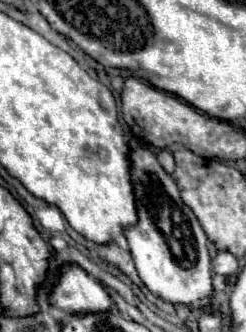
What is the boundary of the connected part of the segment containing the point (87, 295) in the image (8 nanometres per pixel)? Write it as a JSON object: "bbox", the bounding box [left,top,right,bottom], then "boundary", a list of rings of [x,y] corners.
{"bbox":[51,264,115,314],"boundary":[[[77,264],[61,268],[59,284],[51,292],[51,304],[65,314],[95,314],[113,310],[115,302],[107,288]]]}

